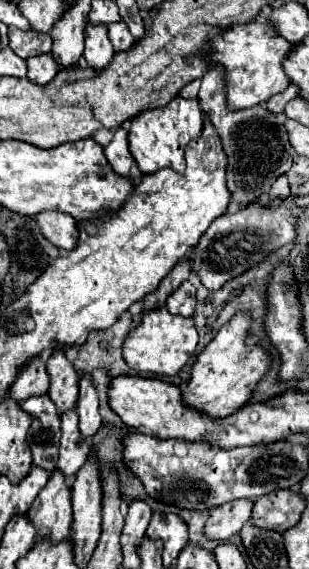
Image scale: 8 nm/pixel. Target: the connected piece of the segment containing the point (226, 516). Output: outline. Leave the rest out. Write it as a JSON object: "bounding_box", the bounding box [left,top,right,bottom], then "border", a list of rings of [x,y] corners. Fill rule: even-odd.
{"bounding_box":[205,499,253,541],"border":[[[235,499],[215,507],[207,521],[207,529],[205,529],[207,537],[221,541],[229,539],[251,519],[251,511],[253,511],[253,501],[249,499]]]}

